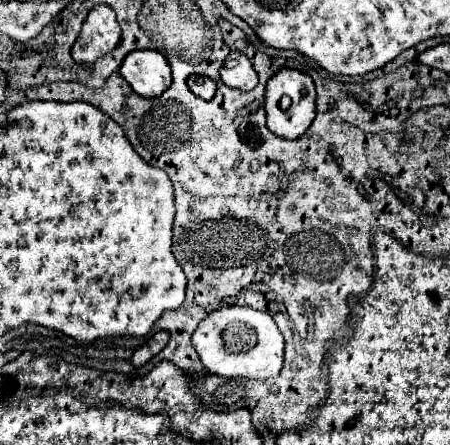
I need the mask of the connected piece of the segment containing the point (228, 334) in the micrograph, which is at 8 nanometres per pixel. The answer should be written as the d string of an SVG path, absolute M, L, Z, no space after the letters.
M222 307L204 317L192 333L192 347L196 349L204 367L220 377L268 379L280 373L284 361L284 337L274 319L250 307Z

